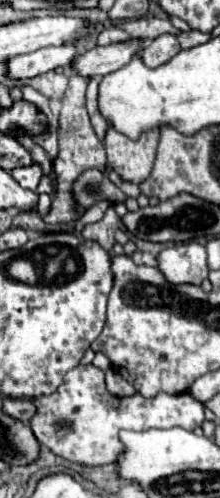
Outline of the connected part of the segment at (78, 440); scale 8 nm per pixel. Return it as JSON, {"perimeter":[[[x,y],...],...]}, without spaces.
{"perimeter":[[[93,364],[77,365],[65,375],[65,384],[61,384],[49,396],[33,398],[37,412],[29,420],[29,426],[39,440],[53,454],[87,466],[115,464],[119,454],[125,452],[123,442],[119,440],[119,430],[149,430],[149,428],[185,428],[195,430],[203,424],[203,404],[191,394],[167,394],[159,392],[153,398],[143,398],[139,393],[133,396],[113,396],[105,388],[105,373]]]}

